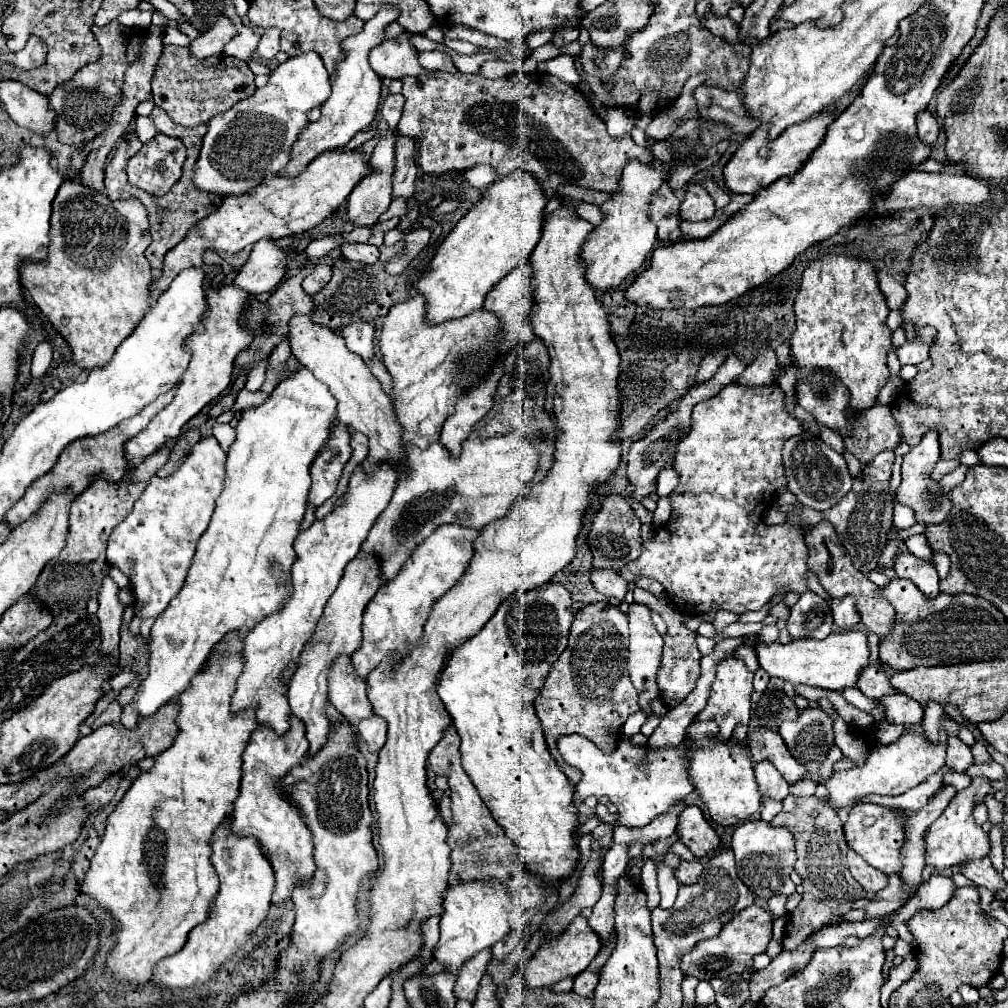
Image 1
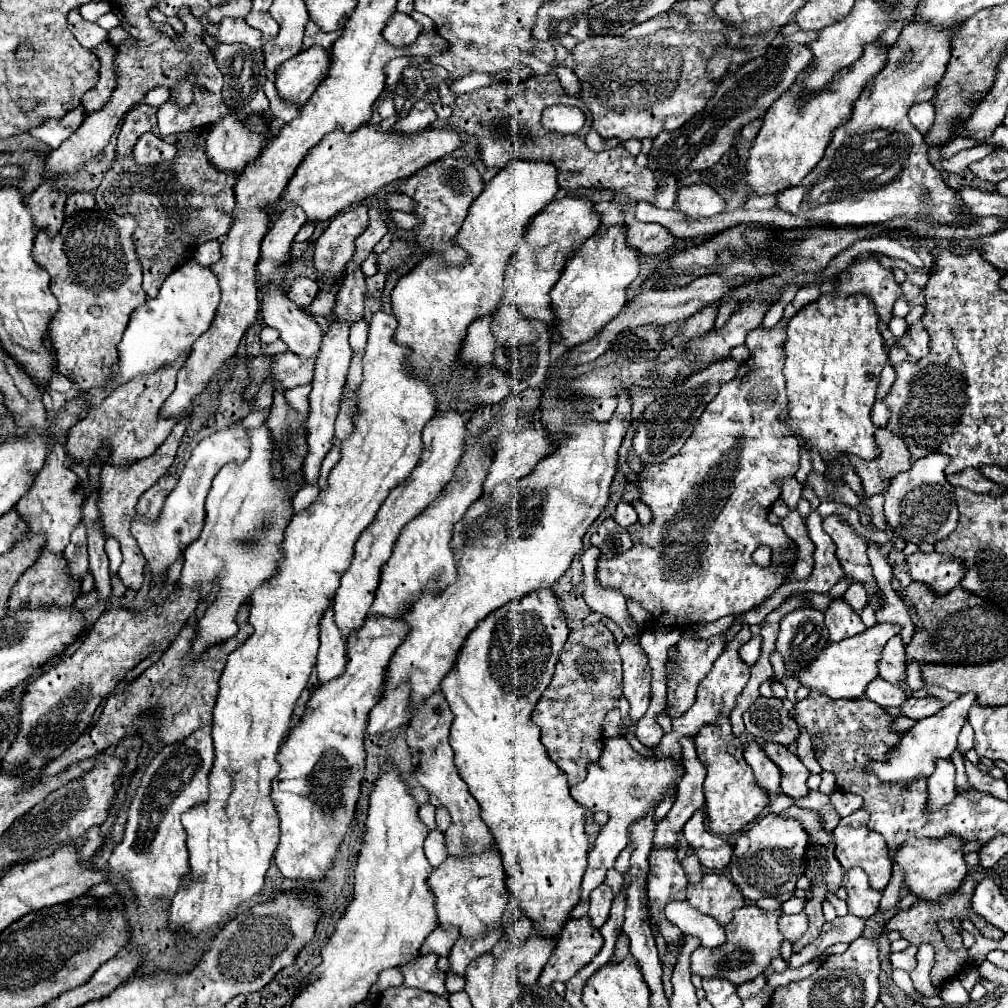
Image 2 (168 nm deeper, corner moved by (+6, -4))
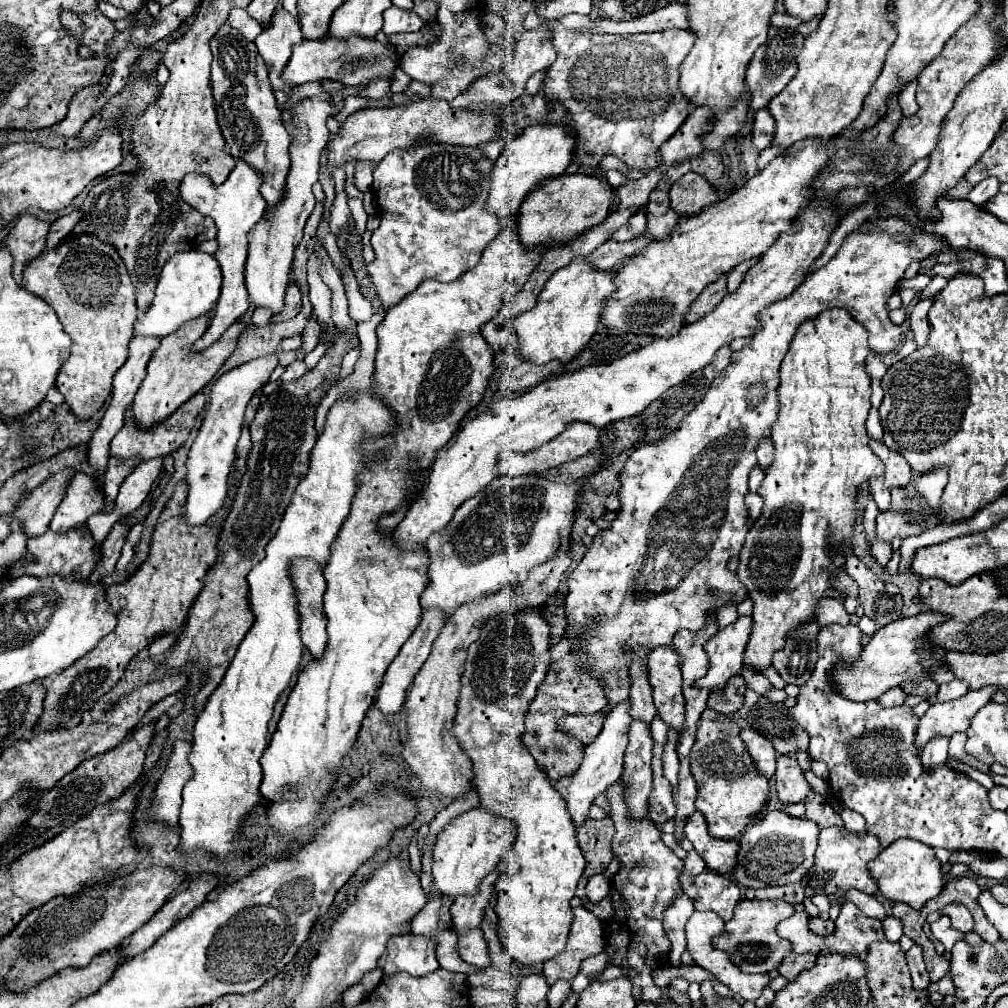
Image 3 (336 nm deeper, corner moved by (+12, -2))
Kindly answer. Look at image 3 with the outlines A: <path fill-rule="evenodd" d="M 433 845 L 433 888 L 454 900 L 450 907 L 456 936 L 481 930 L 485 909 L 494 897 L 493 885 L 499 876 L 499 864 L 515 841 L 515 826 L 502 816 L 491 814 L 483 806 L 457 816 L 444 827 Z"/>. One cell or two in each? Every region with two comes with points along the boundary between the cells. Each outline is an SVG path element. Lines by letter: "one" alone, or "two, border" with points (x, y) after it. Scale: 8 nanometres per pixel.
A: two, border (497, 867), (478, 886), (475, 895), (460, 895), (453, 899)

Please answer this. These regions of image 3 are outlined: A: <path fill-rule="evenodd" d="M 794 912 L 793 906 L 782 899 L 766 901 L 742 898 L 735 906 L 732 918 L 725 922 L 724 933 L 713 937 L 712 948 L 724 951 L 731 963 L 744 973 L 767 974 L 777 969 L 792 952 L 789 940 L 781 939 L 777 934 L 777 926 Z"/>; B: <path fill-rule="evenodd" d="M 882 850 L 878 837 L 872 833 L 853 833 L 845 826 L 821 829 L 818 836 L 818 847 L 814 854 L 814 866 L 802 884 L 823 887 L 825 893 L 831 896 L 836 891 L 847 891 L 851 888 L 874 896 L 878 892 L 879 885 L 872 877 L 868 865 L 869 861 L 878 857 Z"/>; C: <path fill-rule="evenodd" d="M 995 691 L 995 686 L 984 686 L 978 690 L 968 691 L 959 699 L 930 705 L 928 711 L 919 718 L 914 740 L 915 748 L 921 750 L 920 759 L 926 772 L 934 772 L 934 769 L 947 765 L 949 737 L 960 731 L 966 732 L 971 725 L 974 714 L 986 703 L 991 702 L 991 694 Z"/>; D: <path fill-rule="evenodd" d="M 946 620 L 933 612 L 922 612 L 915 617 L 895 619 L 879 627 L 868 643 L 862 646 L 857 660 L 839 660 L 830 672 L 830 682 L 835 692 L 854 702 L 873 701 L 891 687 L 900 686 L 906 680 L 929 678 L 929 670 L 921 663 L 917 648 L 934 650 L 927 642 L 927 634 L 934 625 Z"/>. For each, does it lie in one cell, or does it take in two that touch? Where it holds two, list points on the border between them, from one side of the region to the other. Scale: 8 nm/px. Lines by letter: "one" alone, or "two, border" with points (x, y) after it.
A: one
B: one
C: two, border (948, 738), (938, 736), (920, 749)
D: one

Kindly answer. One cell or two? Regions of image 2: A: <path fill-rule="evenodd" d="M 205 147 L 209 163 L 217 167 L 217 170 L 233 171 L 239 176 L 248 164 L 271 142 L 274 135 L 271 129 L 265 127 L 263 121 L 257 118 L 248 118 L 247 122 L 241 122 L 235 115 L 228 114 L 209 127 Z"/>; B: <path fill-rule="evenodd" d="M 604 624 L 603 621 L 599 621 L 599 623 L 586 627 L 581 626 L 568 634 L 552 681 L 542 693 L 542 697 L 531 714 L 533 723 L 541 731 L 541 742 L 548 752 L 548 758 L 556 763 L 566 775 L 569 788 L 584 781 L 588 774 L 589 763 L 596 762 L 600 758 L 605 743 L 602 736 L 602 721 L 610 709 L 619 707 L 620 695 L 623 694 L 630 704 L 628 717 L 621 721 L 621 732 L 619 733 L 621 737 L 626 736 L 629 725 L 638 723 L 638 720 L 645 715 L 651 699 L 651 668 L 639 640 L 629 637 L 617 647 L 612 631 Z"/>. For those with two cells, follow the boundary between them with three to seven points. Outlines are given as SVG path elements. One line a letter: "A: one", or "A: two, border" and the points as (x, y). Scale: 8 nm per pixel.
A: one
B: two, border (619, 646), (618, 654), (622, 668), (623, 693)

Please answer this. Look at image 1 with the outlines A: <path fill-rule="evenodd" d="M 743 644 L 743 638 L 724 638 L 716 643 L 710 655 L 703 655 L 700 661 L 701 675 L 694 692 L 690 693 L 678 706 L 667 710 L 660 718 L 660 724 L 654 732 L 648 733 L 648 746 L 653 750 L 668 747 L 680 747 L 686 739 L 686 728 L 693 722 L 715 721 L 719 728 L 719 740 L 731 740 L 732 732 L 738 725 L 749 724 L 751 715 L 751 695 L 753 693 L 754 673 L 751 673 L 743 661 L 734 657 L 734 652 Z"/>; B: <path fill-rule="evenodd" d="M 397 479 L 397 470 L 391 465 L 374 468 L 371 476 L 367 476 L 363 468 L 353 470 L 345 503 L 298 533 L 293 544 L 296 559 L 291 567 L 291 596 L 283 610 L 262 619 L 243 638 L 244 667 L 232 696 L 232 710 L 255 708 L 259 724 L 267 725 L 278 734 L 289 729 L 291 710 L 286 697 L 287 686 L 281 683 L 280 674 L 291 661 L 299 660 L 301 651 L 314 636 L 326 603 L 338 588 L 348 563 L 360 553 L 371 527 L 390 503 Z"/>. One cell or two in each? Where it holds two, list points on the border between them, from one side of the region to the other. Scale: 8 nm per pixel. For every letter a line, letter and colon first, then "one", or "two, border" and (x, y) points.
A: two, border (733, 656), (728, 655), (716, 667), (711, 691), (705, 705), (697, 715), (697, 719)
B: one

